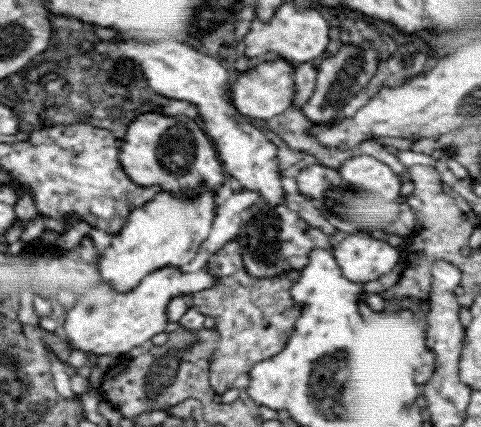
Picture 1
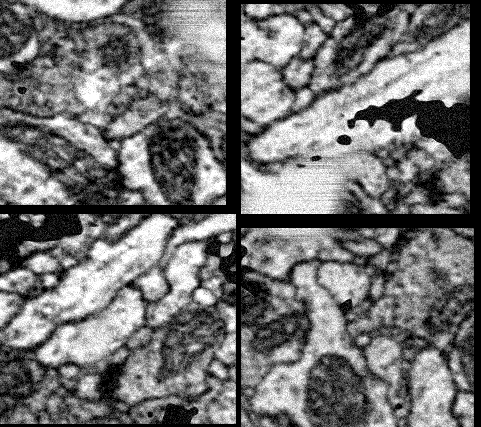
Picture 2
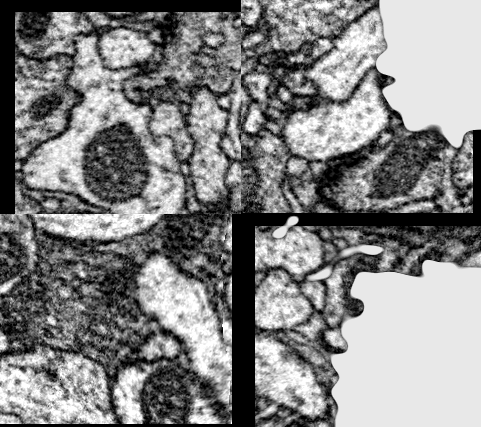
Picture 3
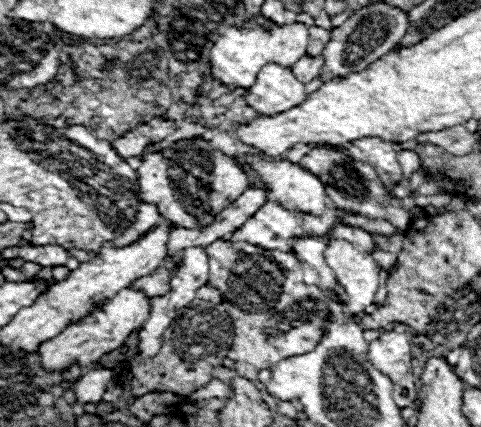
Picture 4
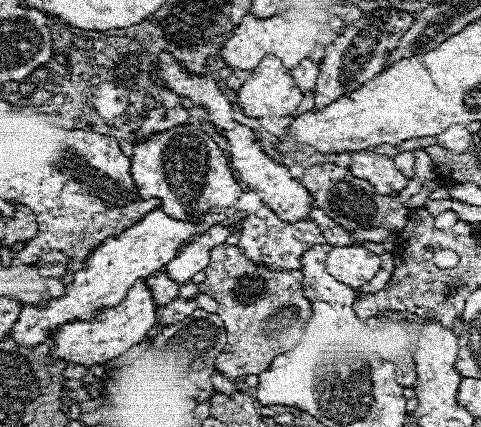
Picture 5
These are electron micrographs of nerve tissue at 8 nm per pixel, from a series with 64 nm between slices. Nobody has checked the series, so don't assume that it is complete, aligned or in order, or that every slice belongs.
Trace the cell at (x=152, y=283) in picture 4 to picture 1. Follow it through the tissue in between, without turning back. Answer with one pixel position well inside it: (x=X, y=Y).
(x=176, y=310)

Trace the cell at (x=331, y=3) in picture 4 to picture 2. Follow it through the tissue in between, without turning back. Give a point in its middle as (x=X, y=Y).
(x=338, y=12)

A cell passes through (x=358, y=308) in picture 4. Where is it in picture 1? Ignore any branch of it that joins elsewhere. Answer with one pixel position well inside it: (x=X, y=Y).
(x=362, y=258)

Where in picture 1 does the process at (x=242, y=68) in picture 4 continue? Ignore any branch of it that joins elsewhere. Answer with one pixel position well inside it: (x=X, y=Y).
(x=301, y=36)

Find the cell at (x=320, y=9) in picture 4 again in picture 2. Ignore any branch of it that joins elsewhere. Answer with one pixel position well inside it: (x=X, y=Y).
(x=326, y=23)

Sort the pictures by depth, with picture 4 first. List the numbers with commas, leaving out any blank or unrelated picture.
4, 2, 5, 3, 1

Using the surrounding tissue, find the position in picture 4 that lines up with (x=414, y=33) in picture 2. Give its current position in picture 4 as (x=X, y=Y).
(x=408, y=34)

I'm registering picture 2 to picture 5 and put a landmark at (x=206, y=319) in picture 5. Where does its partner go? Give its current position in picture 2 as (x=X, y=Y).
(x=201, y=315)

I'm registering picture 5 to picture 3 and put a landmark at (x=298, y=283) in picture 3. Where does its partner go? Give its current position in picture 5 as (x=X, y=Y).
(x=288, y=72)

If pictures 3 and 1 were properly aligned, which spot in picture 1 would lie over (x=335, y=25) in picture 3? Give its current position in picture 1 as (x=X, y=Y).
(x=107, y=216)

